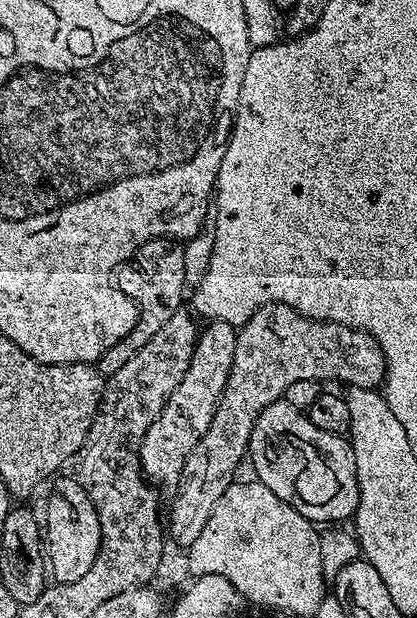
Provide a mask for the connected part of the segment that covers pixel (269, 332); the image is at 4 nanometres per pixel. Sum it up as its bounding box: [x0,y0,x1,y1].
[167,304,385,549]

